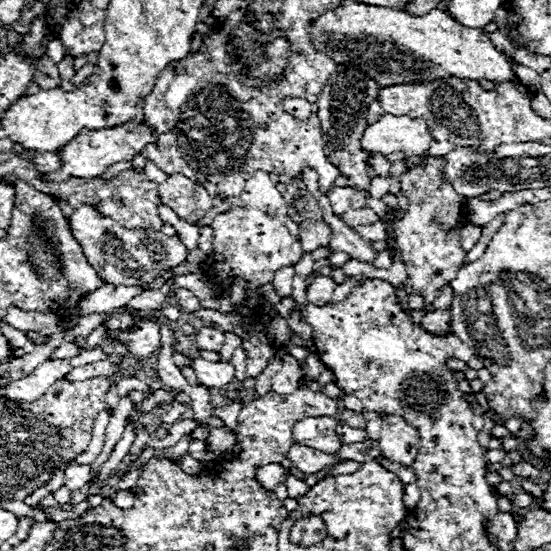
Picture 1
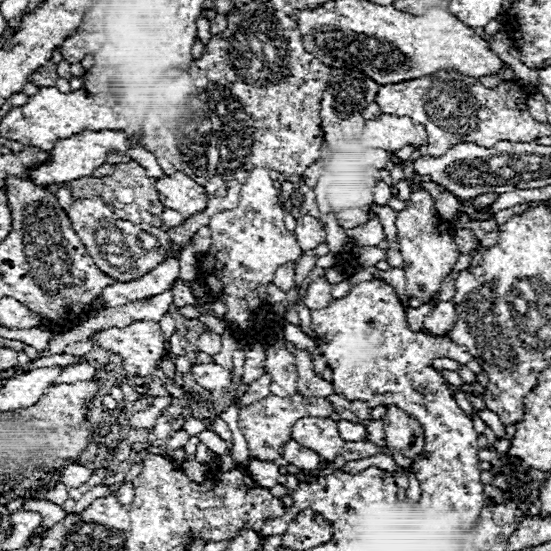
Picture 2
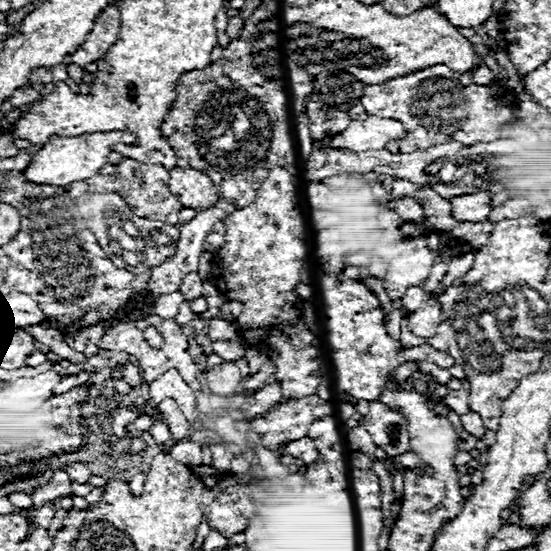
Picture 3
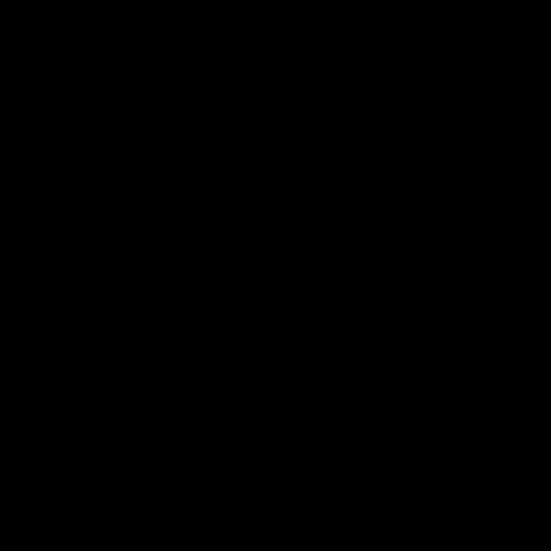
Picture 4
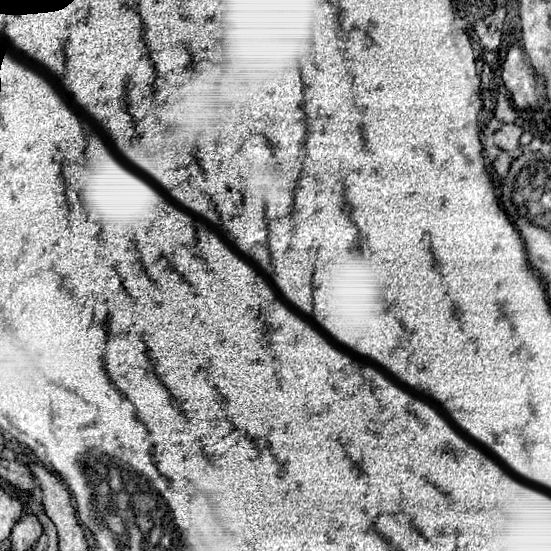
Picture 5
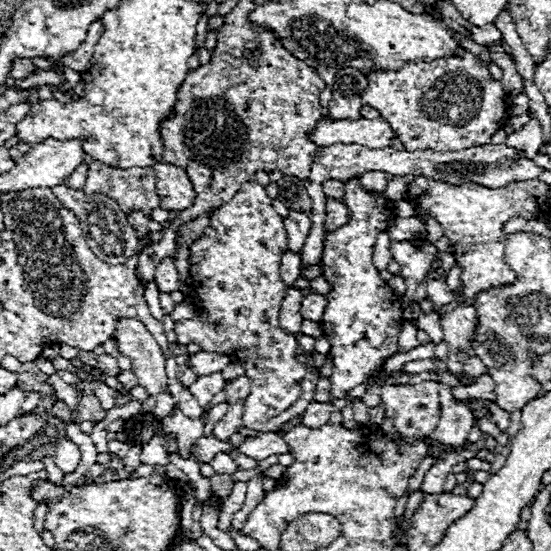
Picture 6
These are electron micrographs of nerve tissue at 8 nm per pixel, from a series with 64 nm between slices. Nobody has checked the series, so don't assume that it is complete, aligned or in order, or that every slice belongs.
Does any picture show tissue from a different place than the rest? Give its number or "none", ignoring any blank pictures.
5

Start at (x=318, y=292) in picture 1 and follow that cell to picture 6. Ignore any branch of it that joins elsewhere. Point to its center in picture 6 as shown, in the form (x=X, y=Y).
(x=312, y=307)

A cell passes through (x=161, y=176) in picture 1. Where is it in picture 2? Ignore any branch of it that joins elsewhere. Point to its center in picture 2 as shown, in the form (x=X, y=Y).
(x=145, y=158)

